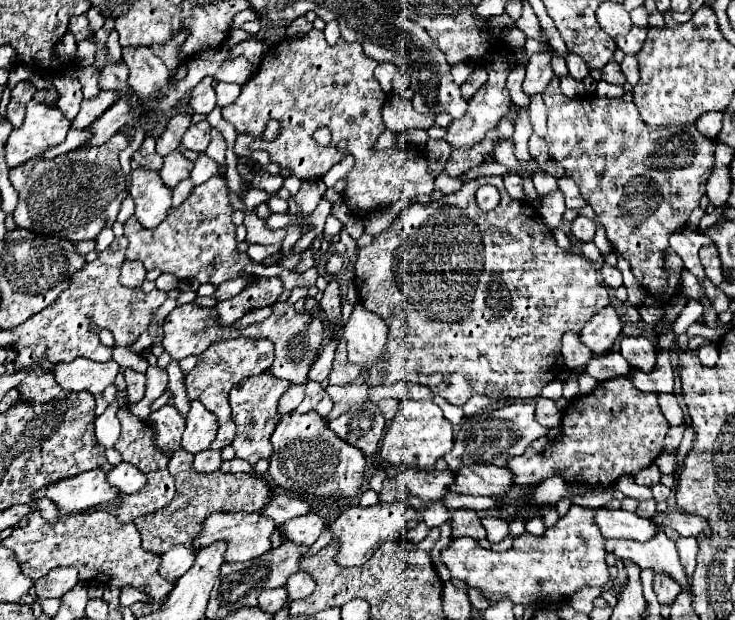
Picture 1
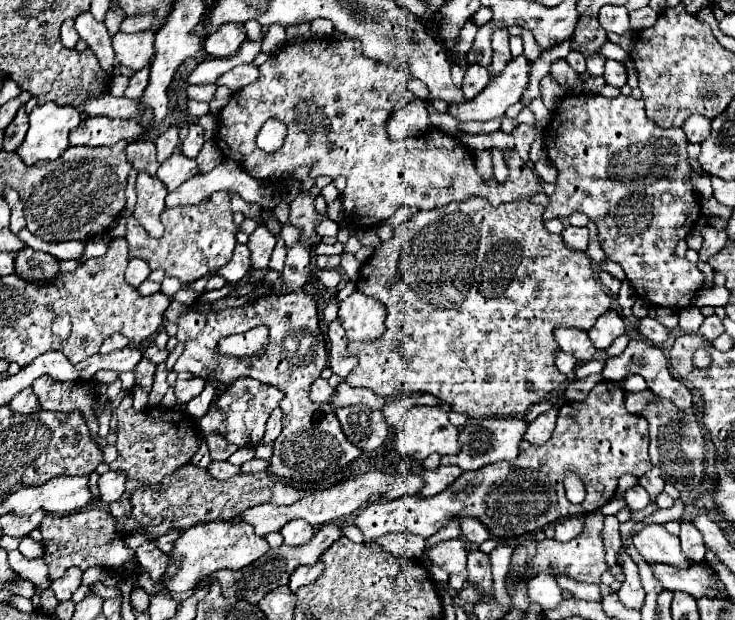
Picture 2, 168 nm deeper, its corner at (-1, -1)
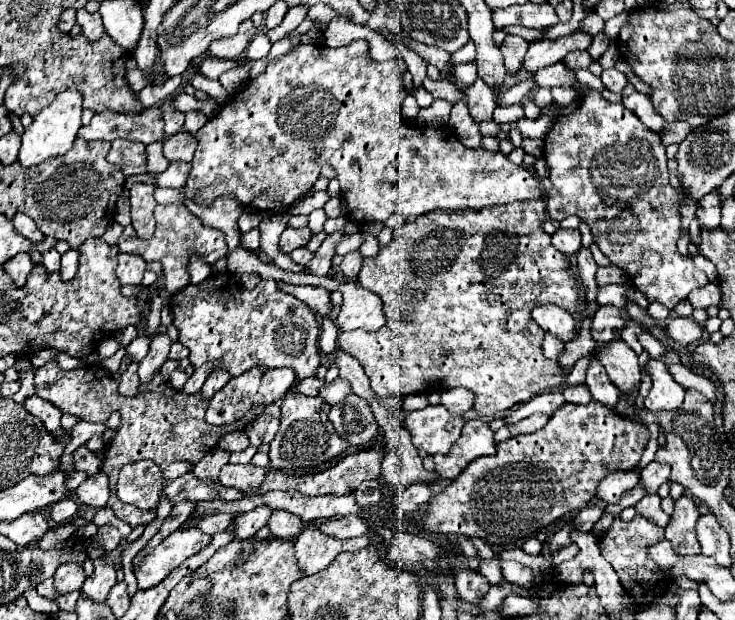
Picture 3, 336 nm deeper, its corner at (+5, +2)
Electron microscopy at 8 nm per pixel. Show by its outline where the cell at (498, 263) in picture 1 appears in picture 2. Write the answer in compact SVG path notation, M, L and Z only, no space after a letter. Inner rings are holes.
M474 196L466 202L450 202L440 208L432 210L418 210L410 216L410 220L394 230L394 238L388 242L382 242L376 252L364 262L360 270L360 278L356 282L358 292L376 298L384 306L388 306L388 318L386 318L386 332L380 340L349 342L347 350L354 358L358 358L358 366L344 378L350 386L364 386L372 388L378 396L392 396L392 394L412 394L412 392L430 392L438 396L440 400L448 402L448 406L454 412L468 414L470 418L492 418L492 416L518 416L526 414L528 408L536 402L542 402L548 394L558 392L566 376L556 368L554 360L560 352L558 342L554 340L554 328L556 326L574 326L580 330L590 330L600 314L610 310L610 296L600 290L594 272L592 262L582 250L572 250L562 242L560 234L552 234L542 224L542 212L544 206L538 206L530 202L528 198L518 198L514 202L506 202L500 206L492 206L486 198Z

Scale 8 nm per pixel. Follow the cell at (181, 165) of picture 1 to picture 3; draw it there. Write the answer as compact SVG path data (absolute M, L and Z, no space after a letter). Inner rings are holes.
M174 161L174 163L170 163L170 167L164 173L156 175L158 187L174 187L174 189L180 189L180 187L186 185L188 173L190 173L190 163Z

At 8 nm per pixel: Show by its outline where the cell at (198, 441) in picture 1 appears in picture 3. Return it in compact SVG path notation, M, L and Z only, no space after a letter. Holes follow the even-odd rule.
M220 369L220 371L214 371L208 379L206 379L206 383L204 383L204 387L202 387L202 393L204 393L204 399L210 399L216 391L220 391L228 381L232 379L232 375L226 371L226 369Z

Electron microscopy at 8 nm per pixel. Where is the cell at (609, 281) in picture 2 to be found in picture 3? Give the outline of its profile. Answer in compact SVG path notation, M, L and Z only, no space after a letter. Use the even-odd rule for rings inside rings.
M598 267L598 275L596 281L600 287L610 285L610 283L626 283L624 279L624 271L618 267Z

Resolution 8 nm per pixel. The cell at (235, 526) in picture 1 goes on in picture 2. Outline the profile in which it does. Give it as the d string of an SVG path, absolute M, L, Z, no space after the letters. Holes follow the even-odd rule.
M212 520L204 524L196 524L194 528L188 528L180 534L180 538L174 542L172 556L182 556L180 572L176 574L174 582L170 582L170 588L174 592L186 592L194 588L198 580L204 576L210 576L216 570L228 568L228 570L240 570L266 554L268 542L262 536L256 536L254 528L246 522L228 522L228 520Z

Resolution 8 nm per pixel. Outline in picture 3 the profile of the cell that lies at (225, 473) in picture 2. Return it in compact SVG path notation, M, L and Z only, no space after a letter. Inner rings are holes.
M224 465L220 471L220 483L240 491L256 491L266 477L264 467L254 465Z

